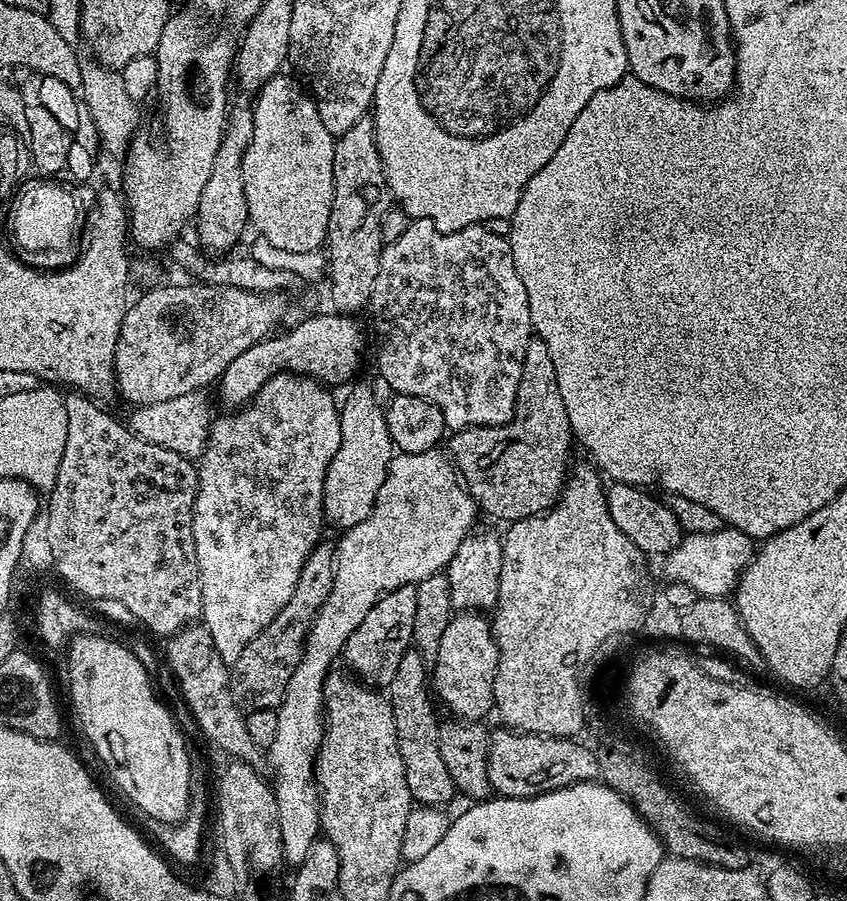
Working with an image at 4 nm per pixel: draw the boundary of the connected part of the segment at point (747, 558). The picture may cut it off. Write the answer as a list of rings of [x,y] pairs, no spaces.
[[[721,526],[717,532],[710,534],[690,532],[663,557],[663,579],[686,582],[686,586],[694,586],[697,597],[727,597],[740,581],[745,566],[752,560],[753,551],[752,537],[731,526]]]

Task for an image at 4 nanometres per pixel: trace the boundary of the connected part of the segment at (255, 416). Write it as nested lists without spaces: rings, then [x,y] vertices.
[[[279,374],[272,376],[261,388],[257,391],[256,396],[252,397],[247,403],[239,409],[237,416],[232,416],[227,420],[226,417],[218,415],[211,421],[211,428],[208,431],[208,440],[204,452],[198,459],[198,467],[196,470],[196,501],[194,502],[194,510],[192,511],[192,529],[194,530],[194,550],[196,551],[196,561],[198,562],[198,570],[200,571],[200,589],[202,590],[202,623],[208,629],[210,638],[214,638],[214,650],[222,657],[225,664],[231,666],[235,664],[237,658],[242,654],[244,647],[259,634],[263,628],[274,618],[274,614],[278,614],[278,610],[282,610],[282,606],[286,606],[286,602],[290,602],[290,594],[294,594],[294,586],[298,586],[298,574],[302,574],[302,566],[306,562],[306,558],[312,551],[321,543],[320,531],[326,528],[326,521],[323,512],[323,483],[326,482],[327,467],[330,466],[331,459],[337,453],[339,443],[342,442],[342,430],[340,429],[340,409],[338,400],[328,393],[329,389],[325,387],[317,379],[301,378],[296,374]]]

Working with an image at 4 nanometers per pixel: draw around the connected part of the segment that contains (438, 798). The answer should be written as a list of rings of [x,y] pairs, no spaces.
[[[410,648],[398,662],[397,673],[386,685],[386,695],[391,702],[396,741],[413,801],[417,805],[444,806],[458,791],[439,754],[438,738],[441,723],[434,710],[435,703],[430,695],[429,680],[428,664],[423,653]]]

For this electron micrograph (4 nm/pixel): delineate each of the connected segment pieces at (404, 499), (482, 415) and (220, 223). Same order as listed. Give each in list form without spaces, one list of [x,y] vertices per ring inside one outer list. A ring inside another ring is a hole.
[[[433,450],[430,452],[423,452],[422,454],[410,454],[409,452],[397,451],[393,455],[391,462],[389,462],[388,473],[385,475],[385,480],[382,482],[381,489],[378,490],[377,498],[373,503],[369,516],[364,521],[358,522],[357,525],[347,529],[343,533],[344,536],[340,540],[340,545],[335,545],[334,555],[336,557],[336,569],[334,570],[334,582],[328,597],[322,602],[322,606],[316,612],[316,617],[308,626],[308,636],[304,640],[304,653],[300,656],[298,666],[292,671],[290,682],[284,691],[284,697],[281,698],[278,707],[275,709],[276,717],[278,718],[278,732],[274,734],[274,742],[266,749],[266,760],[272,763],[272,768],[276,773],[270,777],[270,787],[273,795],[276,797],[276,813],[275,813],[275,827],[279,833],[281,850],[283,852],[283,859],[292,866],[298,866],[306,858],[306,854],[310,850],[310,846],[321,835],[322,829],[320,827],[320,794],[318,785],[314,779],[316,771],[316,751],[320,749],[320,742],[324,737],[324,679],[327,678],[328,673],[333,671],[334,665],[332,664],[344,651],[344,644],[350,638],[350,634],[354,634],[354,630],[358,630],[358,625],[362,622],[362,618],[366,618],[366,614],[374,606],[374,602],[378,602],[384,593],[390,590],[398,590],[407,584],[418,585],[426,578],[430,578],[436,572],[444,572],[447,569],[448,563],[454,558],[454,550],[458,550],[458,546],[462,546],[464,537],[469,532],[473,531],[474,525],[472,524],[478,517],[478,507],[476,500],[463,483],[458,479],[458,473],[449,457],[443,451]]]
[[[412,220],[398,238],[387,241],[381,250],[378,262],[378,276],[374,280],[370,308],[376,311],[376,336],[380,339],[380,349],[376,352],[376,364],[380,367],[380,376],[393,389],[393,393],[403,396],[421,396],[430,401],[438,410],[442,410],[444,427],[448,430],[477,428],[478,426],[498,426],[512,418],[516,408],[518,382],[522,378],[522,362],[526,358],[526,346],[532,339],[532,319],[530,302],[526,298],[526,286],[518,278],[518,266],[514,262],[512,245],[507,235],[499,236],[491,232],[491,227],[483,224],[466,226],[462,230],[443,232],[429,220]]]
[[[240,100],[231,105],[224,126],[224,137],[218,146],[218,154],[214,154],[214,166],[210,170],[210,179],[202,190],[202,198],[194,217],[196,232],[209,253],[224,252],[232,248],[240,240],[244,227],[249,227],[248,207],[246,206],[246,190],[242,182],[242,157],[252,141],[254,118],[252,117],[253,105]]]

